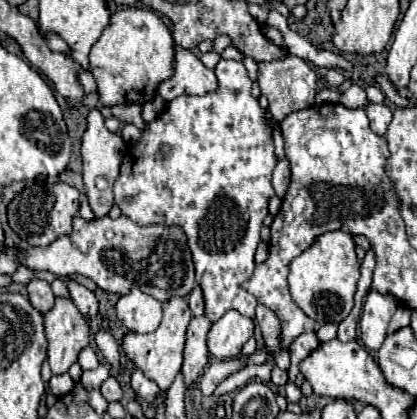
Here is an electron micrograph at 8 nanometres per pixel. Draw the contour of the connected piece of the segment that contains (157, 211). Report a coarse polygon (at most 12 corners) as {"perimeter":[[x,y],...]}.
{"perimeter":[[242,61],[122,157],[114,203],[180,227],[216,323],[255,318],[272,129]]}

